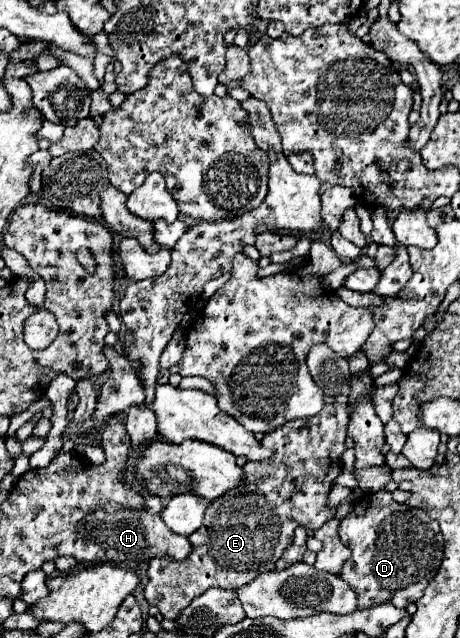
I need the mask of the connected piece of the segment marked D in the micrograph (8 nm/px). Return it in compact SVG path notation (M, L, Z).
M388 490L364 494L364 502L358 500L354 510L342 518L338 532L340 540L352 550L340 578L356 588L360 608L380 600L392 600L398 608L416 602L436 576L444 554L444 540L438 524L430 520L424 510L394 502Z

